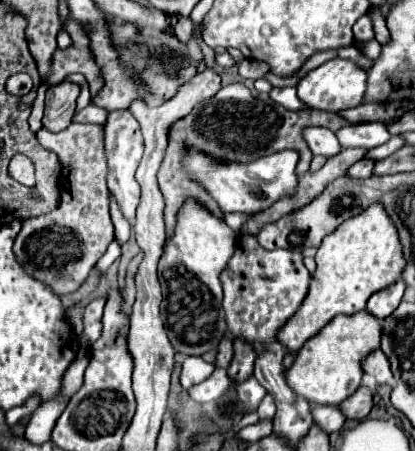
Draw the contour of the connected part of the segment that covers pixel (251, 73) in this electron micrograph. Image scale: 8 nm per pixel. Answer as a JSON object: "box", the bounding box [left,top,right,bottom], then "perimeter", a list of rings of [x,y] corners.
{"box":[238,58,270,80],"perimeter":[[[244,58],[238,66],[239,74],[245,79],[257,80],[270,71],[267,63]]]}

